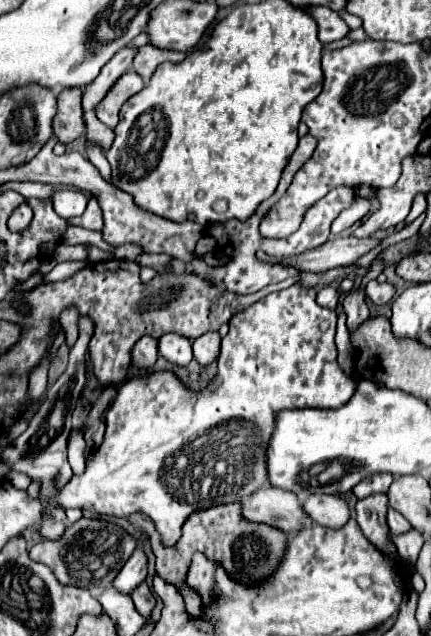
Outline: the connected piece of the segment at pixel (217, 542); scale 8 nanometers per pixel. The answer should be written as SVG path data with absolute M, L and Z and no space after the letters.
M238 502L194 512L184 522L182 538L172 548L164 548L160 544L158 532L154 530L154 524L150 518L142 514L130 514L128 522L150 538L150 546L156 556L156 572L166 582L174 582L176 586L182 586L182 578L186 578L186 570L190 568L190 560L196 550L206 554L206 558L210 558L218 566L222 566L226 574L234 578L234 582L242 586L262 584L274 574L274 570L278 570L288 542L288 534L284 530L278 530L274 526L266 526L260 522L246 522L246 518L242 518L242 504Z

